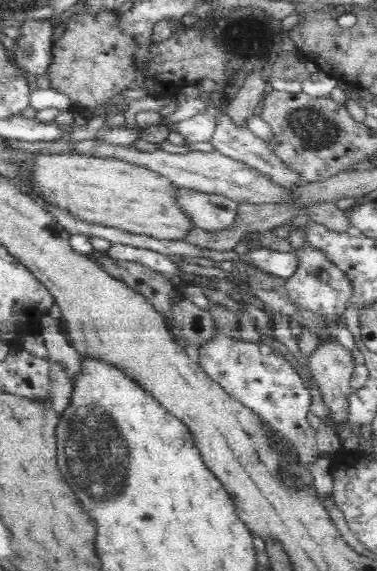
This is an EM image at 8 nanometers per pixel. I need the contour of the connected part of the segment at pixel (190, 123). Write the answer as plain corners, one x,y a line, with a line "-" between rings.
210,107
205,112
197,113
190,119
164,124
169,128
169,132
175,132
183,135
187,143
209,142
213,139
213,133
216,131
216,119
220,111

